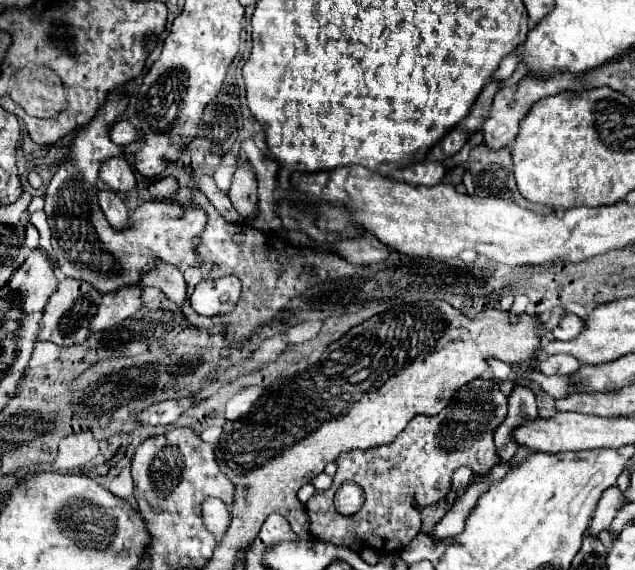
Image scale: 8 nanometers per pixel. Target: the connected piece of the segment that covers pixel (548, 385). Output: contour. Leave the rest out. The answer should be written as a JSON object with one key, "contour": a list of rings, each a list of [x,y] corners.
{"contour":[[[533,371],[533,373],[529,374],[517,375],[517,379],[520,378],[537,381],[537,383],[543,387],[543,391],[549,393],[553,399],[561,399],[561,397],[565,397],[565,395],[569,395],[569,393],[575,391],[573,387],[569,387],[569,385],[571,385],[571,383],[567,381],[569,377],[545,377],[545,375],[541,375],[539,371]]]}

